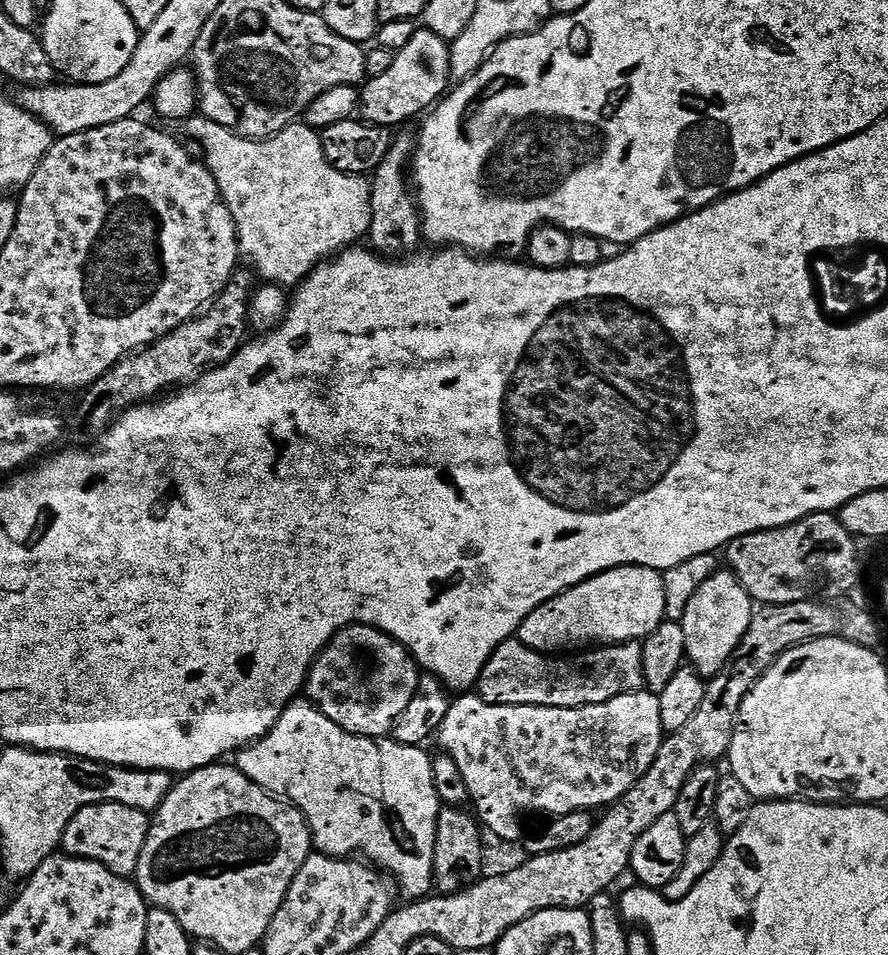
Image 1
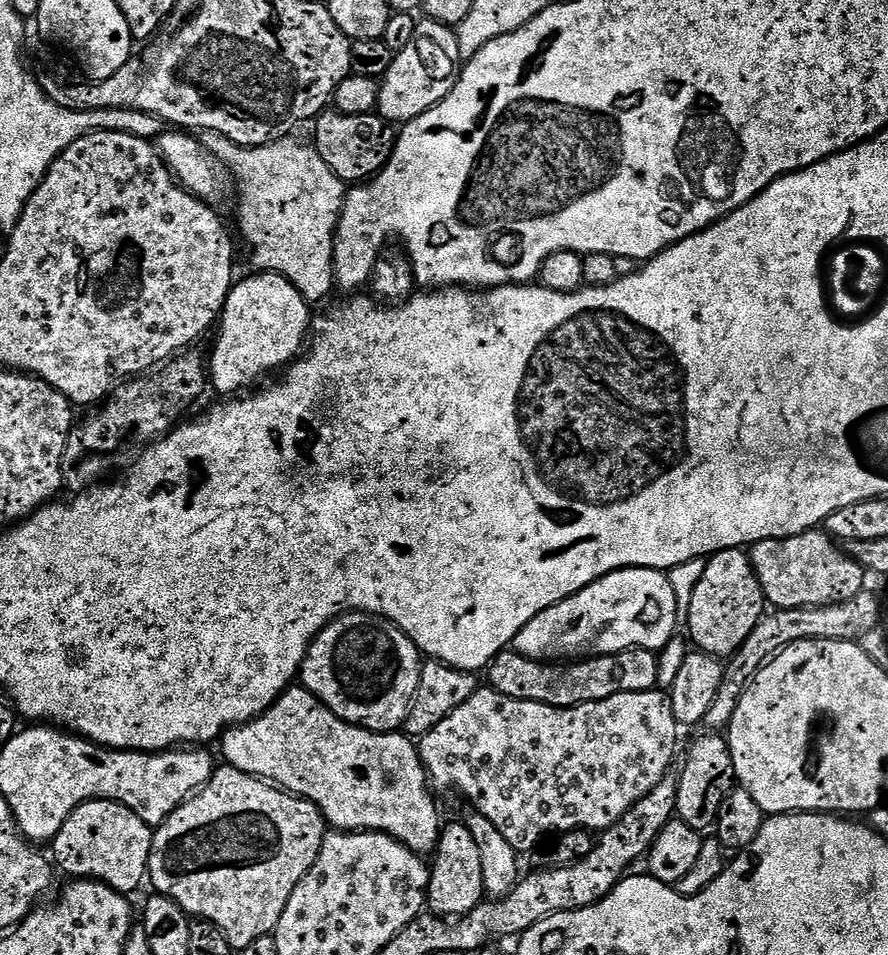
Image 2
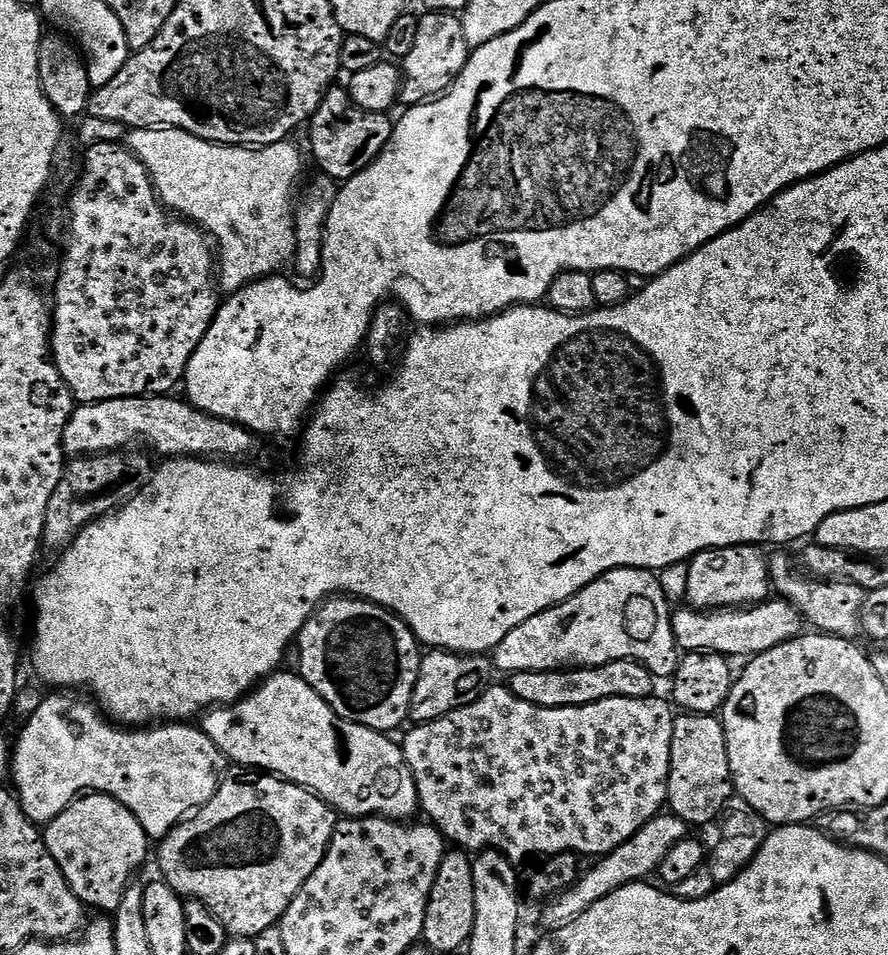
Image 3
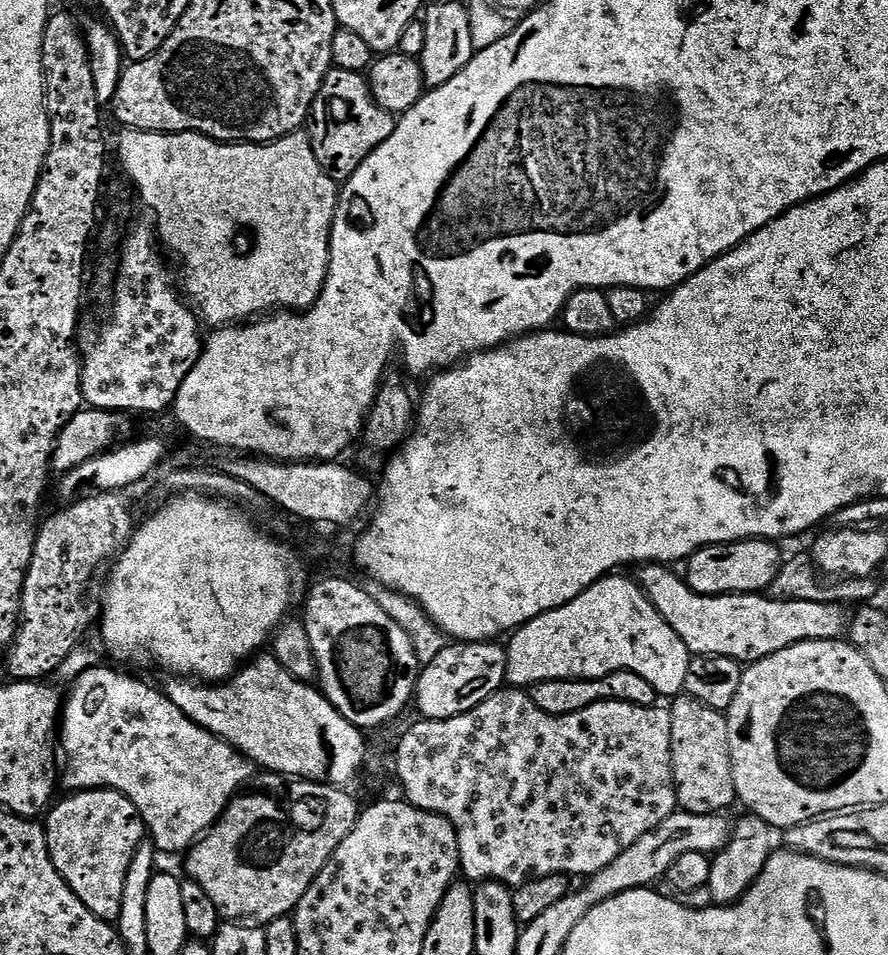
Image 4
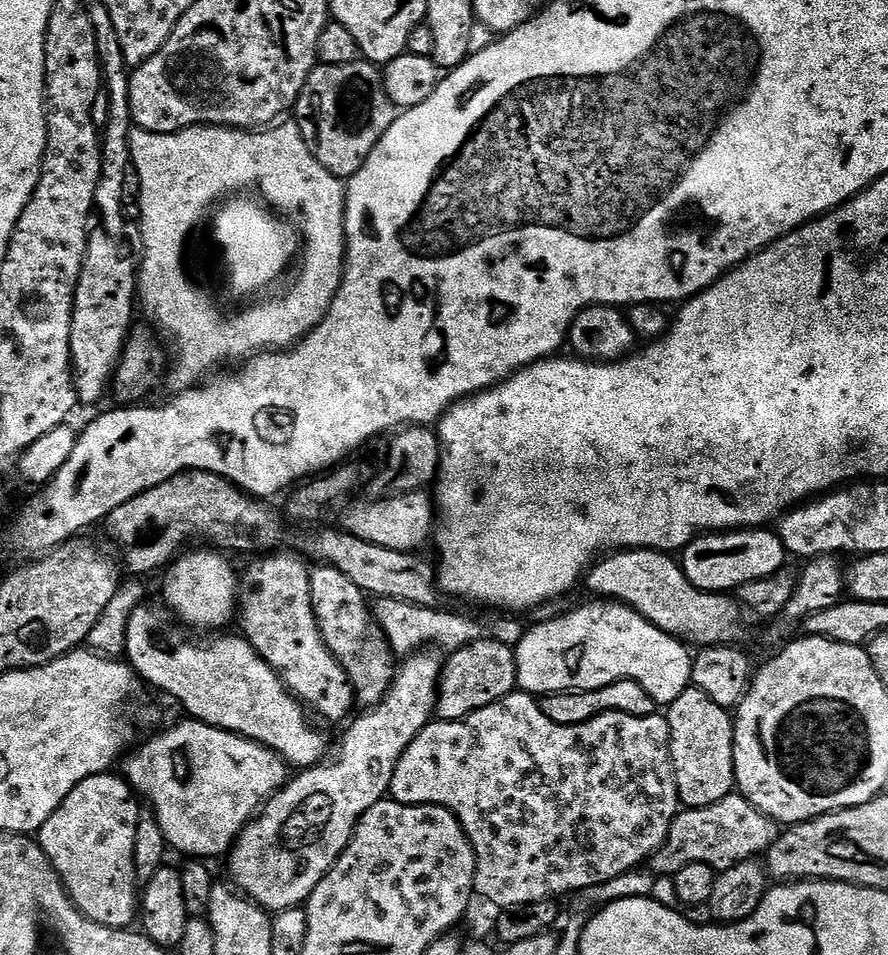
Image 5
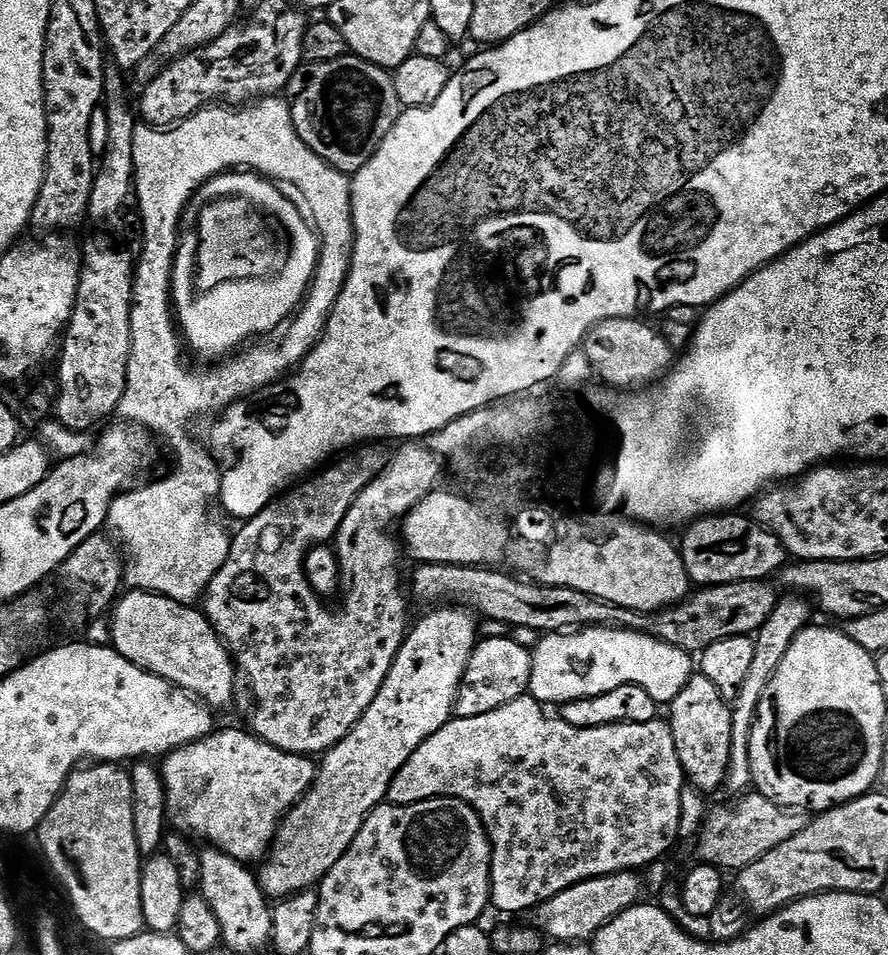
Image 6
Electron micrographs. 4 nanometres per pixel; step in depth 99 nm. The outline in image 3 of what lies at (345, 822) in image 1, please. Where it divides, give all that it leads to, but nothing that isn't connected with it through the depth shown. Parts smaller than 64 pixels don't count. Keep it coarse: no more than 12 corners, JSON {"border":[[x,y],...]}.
{"border":[[295,671],[202,720],[233,765],[411,821],[403,747]]}

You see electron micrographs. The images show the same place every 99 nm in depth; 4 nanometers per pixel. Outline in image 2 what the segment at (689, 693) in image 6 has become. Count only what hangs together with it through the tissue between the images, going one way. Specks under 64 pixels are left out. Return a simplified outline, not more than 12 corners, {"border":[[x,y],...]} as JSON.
{"border":[[700,736],[676,781],[676,816],[715,825],[737,787],[727,739]]}

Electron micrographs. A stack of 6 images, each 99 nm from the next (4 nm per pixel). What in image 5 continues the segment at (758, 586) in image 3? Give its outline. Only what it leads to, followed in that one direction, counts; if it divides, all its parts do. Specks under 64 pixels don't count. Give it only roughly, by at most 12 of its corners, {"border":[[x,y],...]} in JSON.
{"border":[[758,527],[697,536],[686,578],[728,594],[785,567],[779,535]]}

